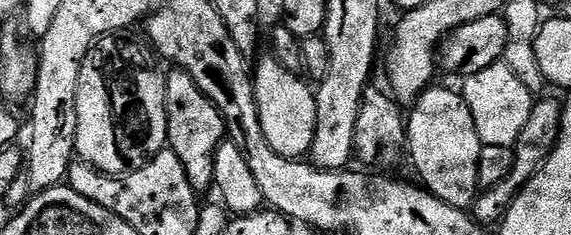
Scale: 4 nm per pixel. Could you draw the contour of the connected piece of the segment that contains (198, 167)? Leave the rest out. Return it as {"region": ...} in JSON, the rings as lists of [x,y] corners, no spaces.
{"region":[[[178,68],[166,71],[165,112],[167,113],[167,146],[181,160],[185,176],[195,189],[196,195],[203,196],[215,185],[215,157],[217,148],[227,138],[227,121],[214,104],[207,99],[205,92],[197,88],[193,76]]]}

